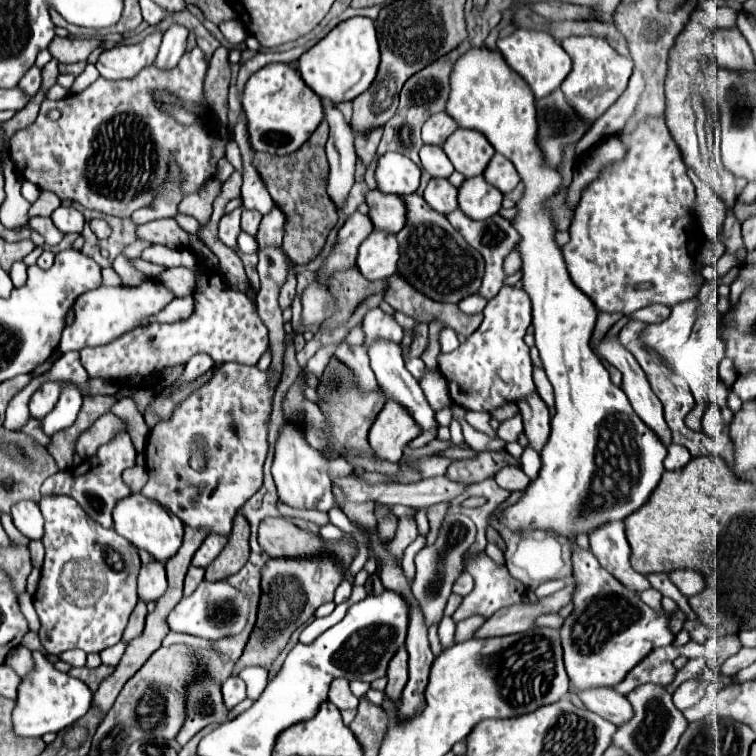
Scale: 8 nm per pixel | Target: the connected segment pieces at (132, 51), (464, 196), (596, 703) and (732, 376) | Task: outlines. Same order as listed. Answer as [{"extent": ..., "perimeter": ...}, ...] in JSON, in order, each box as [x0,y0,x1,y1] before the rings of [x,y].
[{"extent":[95,32,163,80],"perimeter":[[[155,32],[139,44],[115,46],[115,48],[103,50],[95,64],[99,74],[107,80],[135,78],[143,68],[153,64],[159,44],[161,44],[161,36],[163,36],[161,32]]]},{"extent":[459,176,503,220],"perimeter":[[[483,176],[469,178],[459,188],[459,208],[471,220],[487,220],[501,210],[503,194]]]},{"extent":[571,688,633,726],"perimeter":[[[571,688],[573,694],[579,696],[579,700],[585,704],[587,710],[603,716],[605,720],[613,722],[615,726],[627,722],[633,712],[631,704],[627,702],[625,696],[615,692],[613,688],[597,688],[597,690],[575,690]]]},{"extent":[719,358,737,388],"perimeter":[[[725,358],[719,366],[719,376],[722,378],[722,382],[730,388],[737,378],[736,371],[733,363],[728,358]]]}]

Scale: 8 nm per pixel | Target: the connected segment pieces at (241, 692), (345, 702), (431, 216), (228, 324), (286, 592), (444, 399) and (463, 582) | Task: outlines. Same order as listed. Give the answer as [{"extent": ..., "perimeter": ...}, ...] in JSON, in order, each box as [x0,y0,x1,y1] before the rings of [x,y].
[{"extent":[223,676,247,710],"perimeter":[[[229,676],[227,682],[223,682],[223,700],[225,706],[231,710],[233,706],[237,706],[241,700],[247,698],[247,686],[239,676]]]},{"extent":[329,678,359,710],"perimeter":[[[337,678],[335,682],[331,682],[329,700],[331,700],[339,710],[353,710],[353,708],[357,708],[357,704],[359,704],[359,700],[351,694],[349,682],[347,682],[345,678]]]},{"extent":[397,194,483,302],"perimeter":[[[419,194],[401,196],[407,208],[407,222],[397,232],[399,242],[399,276],[415,290],[437,302],[459,302],[479,290],[483,278],[481,254],[467,246],[465,238],[449,224],[449,220],[435,212]]]},{"extent":[81,244,267,384],"perimeter":[[[153,244],[143,250],[143,260],[151,264],[159,264],[165,268],[183,266],[195,274],[195,310],[187,320],[179,320],[175,324],[149,324],[147,328],[135,328],[117,340],[81,350],[81,364],[91,378],[107,378],[119,384],[125,382],[145,382],[153,384],[163,370],[185,366],[195,354],[205,352],[217,364],[223,362],[241,362],[241,364],[257,364],[261,354],[267,350],[267,326],[259,318],[255,304],[239,290],[233,290],[225,284],[223,276],[217,272],[207,272],[201,260],[189,248],[171,250],[167,246]]]},{"extent":[233,552,345,674],"perimeter":[[[323,552],[307,558],[273,558],[271,562],[267,562],[261,578],[263,594],[259,606],[259,618],[233,674],[239,674],[239,670],[245,666],[271,668],[273,660],[285,648],[291,634],[301,624],[309,622],[313,618],[313,612],[321,604],[333,600],[333,592],[343,580],[343,572],[345,572],[343,562],[339,562],[339,558],[335,558],[335,554],[331,552]]]},{"extent":[421,368,451,412],"perimeter":[[[425,368],[421,386],[423,386],[423,392],[427,394],[427,400],[435,412],[451,404],[451,396],[447,394],[447,384],[445,384],[443,376],[437,372],[437,368]]]},{"extent":[451,572,473,596],"perimeter":[[[463,572],[463,574],[455,580],[455,584],[453,584],[453,588],[451,588],[451,592],[453,592],[453,594],[459,594],[459,596],[469,594],[471,590],[473,590],[473,578],[471,578],[467,572]]]}]

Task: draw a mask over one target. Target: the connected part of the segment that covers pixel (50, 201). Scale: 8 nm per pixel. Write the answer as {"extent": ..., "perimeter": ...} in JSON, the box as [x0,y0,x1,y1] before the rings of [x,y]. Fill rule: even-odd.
{"extent":[29,190,61,218],"perimeter":[[[41,190],[39,198],[29,208],[29,218],[33,218],[33,216],[49,216],[59,204],[61,204],[61,200],[53,192]]]}

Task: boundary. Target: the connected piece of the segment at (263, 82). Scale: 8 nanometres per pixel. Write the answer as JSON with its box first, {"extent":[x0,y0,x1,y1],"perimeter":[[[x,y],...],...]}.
{"extent":[243,62,325,156],"perimeter":[[[281,62],[267,64],[263,70],[255,72],[249,78],[243,92],[243,112],[247,116],[249,140],[253,150],[277,156],[299,150],[325,118],[321,98],[311,88],[307,88],[295,68]]]}

